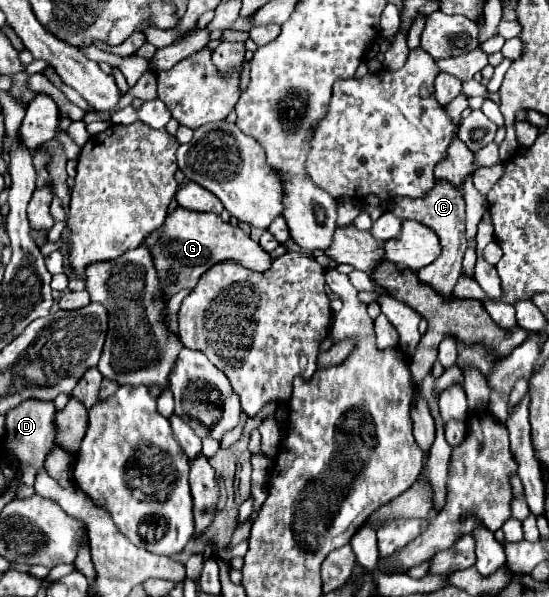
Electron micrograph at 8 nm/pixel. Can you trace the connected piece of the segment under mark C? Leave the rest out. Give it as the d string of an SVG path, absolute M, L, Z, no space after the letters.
M436 179L434 187L424 197L418 197L418 199L394 197L390 201L390 211L400 219L416 219L416 221L432 227L432 231L438 235L442 253L438 255L438 259L434 263L430 263L428 267L422 267L418 271L418 277L420 277L420 281L432 285L436 291L446 293L450 297L458 277L462 275L462 257L466 251L466 203L464 203L462 191L458 187L454 187L452 183L446 183L444 179Z

